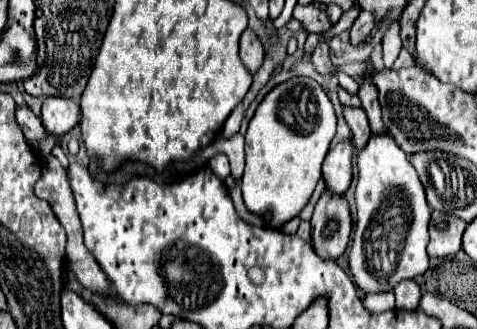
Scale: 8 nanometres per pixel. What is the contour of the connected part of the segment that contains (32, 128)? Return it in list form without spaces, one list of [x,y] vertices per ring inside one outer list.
[[[18,107],[16,109],[16,121],[18,121],[26,141],[42,141],[44,137],[48,137],[42,121],[28,107]]]

